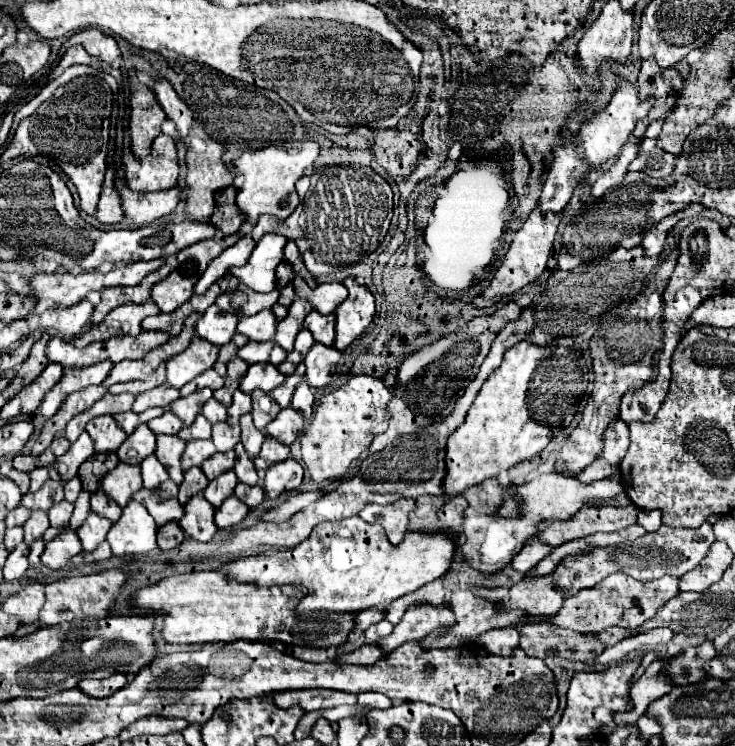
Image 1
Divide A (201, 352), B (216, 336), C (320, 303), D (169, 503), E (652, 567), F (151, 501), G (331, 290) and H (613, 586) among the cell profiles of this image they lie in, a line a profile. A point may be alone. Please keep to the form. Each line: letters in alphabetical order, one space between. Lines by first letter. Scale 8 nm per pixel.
A
B
C G
D F
E
H

